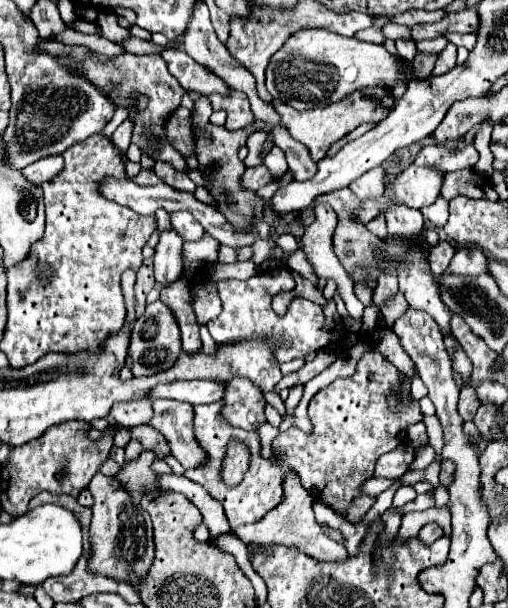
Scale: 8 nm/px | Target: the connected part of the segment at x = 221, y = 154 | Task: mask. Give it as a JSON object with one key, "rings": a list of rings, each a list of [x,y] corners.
{"rings":[[[201,96],[197,102],[195,102],[195,112],[191,114],[195,118],[195,124],[193,124],[193,130],[197,134],[197,158],[201,162],[201,174],[205,176],[207,180],[207,188],[209,188],[209,194],[217,198],[219,202],[219,212],[229,218],[229,222],[237,228],[237,230],[251,230],[251,224],[253,224],[253,206],[263,206],[263,200],[259,200],[255,196],[253,190],[243,190],[239,186],[239,180],[241,180],[241,174],[245,172],[245,166],[243,162],[237,158],[237,150],[247,142],[247,138],[261,130],[259,126],[267,126],[267,122],[263,120],[255,120],[253,126],[245,128],[245,130],[225,130],[223,126],[211,126],[211,124],[205,124],[205,126],[197,126],[197,114],[211,114],[211,104],[205,96]]]}

